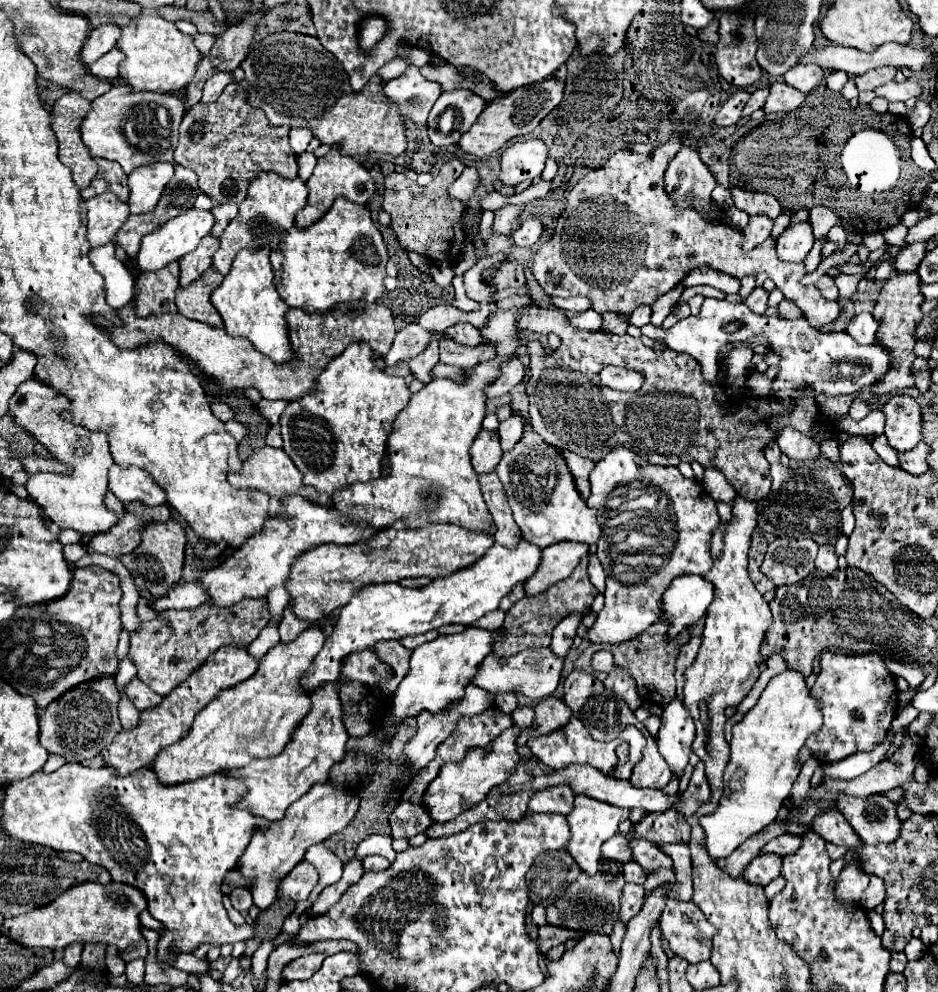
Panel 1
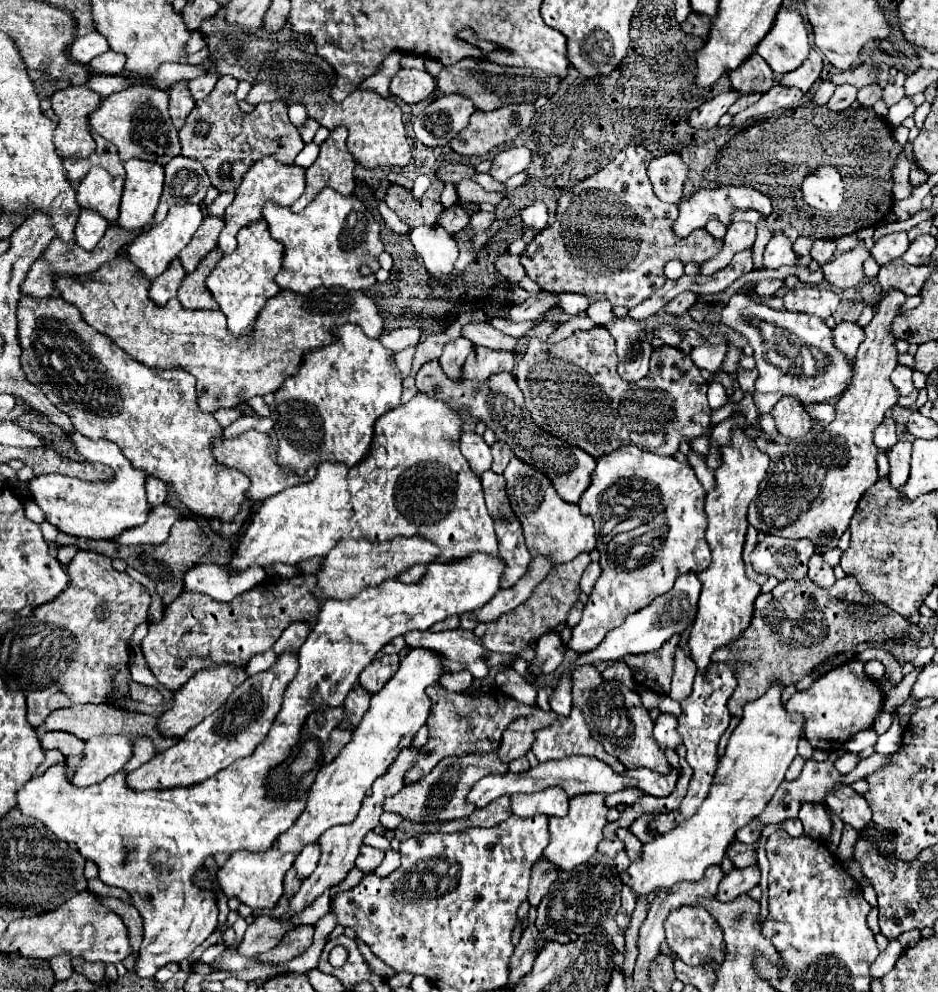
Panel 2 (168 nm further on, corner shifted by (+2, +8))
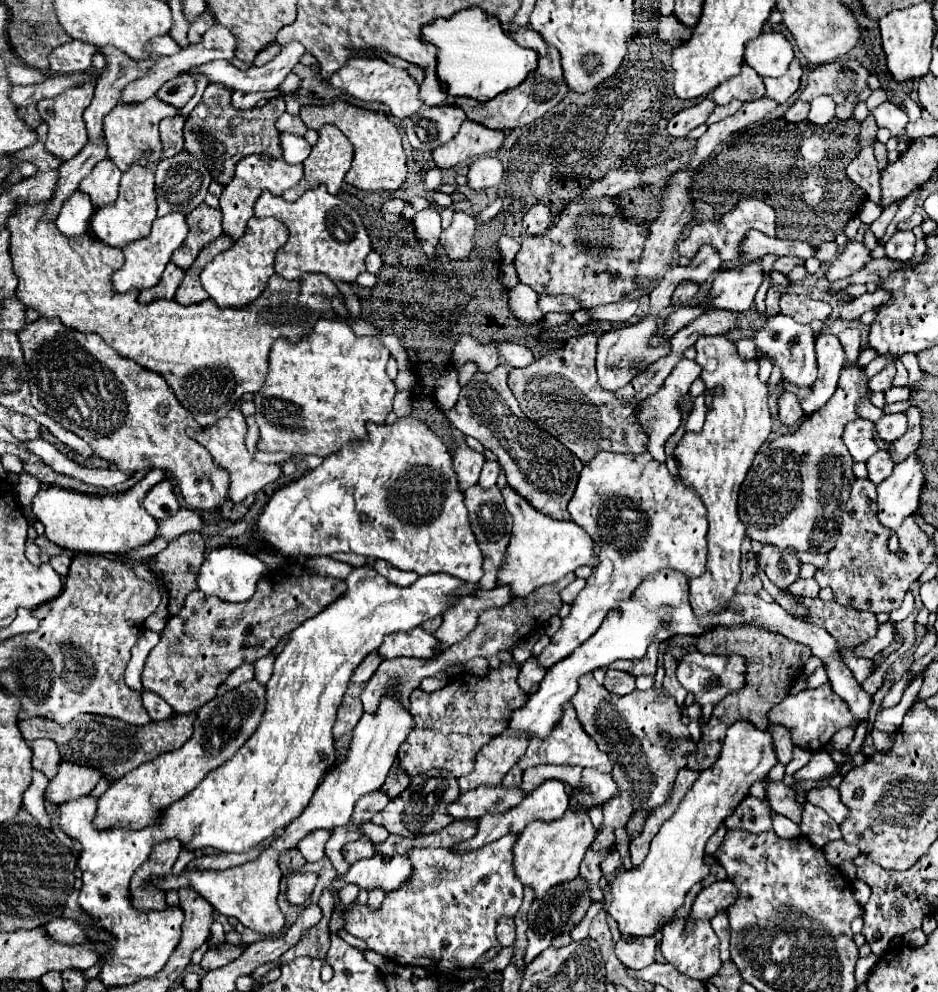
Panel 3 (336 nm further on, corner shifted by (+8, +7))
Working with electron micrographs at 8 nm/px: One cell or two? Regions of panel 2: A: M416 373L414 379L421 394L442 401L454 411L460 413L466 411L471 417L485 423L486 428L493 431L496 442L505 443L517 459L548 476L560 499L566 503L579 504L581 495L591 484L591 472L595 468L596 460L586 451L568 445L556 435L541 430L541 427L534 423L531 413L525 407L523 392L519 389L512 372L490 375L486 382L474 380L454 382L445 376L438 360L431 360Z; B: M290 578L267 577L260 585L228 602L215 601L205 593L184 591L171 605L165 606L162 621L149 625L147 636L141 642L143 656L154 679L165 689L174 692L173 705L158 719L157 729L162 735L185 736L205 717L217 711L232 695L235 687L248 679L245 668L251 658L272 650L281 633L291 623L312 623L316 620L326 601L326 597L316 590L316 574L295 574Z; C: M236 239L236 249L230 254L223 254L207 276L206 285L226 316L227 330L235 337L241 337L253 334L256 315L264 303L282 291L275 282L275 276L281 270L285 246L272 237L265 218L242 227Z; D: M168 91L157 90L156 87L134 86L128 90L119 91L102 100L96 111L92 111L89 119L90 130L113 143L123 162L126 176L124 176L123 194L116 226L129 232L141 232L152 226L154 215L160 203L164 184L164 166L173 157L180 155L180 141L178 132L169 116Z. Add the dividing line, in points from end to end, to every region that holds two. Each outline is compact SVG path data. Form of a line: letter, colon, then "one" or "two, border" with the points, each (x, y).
A: one
B: two, border (244, 668), (226, 663), (208, 666), (198, 670), (178, 690), (173, 691)
C: one
D: two, border (123, 162), (129, 158), (136, 157), (150, 160), (163, 166)

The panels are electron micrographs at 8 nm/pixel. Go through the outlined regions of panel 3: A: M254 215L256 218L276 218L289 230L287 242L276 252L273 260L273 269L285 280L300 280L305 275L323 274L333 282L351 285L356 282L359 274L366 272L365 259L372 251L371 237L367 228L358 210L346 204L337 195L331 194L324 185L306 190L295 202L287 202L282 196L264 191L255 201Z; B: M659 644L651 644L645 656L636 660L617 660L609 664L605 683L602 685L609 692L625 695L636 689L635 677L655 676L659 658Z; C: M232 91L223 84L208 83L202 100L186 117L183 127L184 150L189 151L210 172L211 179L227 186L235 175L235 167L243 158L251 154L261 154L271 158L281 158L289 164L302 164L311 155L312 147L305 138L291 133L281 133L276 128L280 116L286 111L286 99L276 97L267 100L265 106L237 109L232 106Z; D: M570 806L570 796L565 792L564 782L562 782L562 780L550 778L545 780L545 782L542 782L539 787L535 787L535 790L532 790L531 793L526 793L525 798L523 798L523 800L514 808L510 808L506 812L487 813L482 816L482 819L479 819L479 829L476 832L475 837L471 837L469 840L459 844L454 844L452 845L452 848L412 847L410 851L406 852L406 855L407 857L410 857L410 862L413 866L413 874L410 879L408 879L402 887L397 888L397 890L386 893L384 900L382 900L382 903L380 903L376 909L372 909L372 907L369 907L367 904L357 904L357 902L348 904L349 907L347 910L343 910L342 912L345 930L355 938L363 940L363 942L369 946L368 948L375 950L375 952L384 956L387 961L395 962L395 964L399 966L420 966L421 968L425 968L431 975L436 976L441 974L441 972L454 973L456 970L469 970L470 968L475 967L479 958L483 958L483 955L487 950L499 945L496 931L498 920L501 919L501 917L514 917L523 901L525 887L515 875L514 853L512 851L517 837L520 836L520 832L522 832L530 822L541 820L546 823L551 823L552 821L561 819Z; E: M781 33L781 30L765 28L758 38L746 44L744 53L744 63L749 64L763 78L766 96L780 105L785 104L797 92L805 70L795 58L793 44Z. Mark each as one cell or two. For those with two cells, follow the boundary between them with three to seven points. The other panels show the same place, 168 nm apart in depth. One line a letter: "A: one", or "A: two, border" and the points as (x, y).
A: one
B: two, border (608, 668), (628, 672), (634, 677)
C: two, border (281, 133), (279, 145), (282, 148), (283, 158)
D: two, border (519, 833), (510, 832), (485, 843), (475, 850), (454, 850), (451, 848)
E: two, border (795, 60), (787, 66), (786, 71), (782, 75), (766, 76), (763, 78)

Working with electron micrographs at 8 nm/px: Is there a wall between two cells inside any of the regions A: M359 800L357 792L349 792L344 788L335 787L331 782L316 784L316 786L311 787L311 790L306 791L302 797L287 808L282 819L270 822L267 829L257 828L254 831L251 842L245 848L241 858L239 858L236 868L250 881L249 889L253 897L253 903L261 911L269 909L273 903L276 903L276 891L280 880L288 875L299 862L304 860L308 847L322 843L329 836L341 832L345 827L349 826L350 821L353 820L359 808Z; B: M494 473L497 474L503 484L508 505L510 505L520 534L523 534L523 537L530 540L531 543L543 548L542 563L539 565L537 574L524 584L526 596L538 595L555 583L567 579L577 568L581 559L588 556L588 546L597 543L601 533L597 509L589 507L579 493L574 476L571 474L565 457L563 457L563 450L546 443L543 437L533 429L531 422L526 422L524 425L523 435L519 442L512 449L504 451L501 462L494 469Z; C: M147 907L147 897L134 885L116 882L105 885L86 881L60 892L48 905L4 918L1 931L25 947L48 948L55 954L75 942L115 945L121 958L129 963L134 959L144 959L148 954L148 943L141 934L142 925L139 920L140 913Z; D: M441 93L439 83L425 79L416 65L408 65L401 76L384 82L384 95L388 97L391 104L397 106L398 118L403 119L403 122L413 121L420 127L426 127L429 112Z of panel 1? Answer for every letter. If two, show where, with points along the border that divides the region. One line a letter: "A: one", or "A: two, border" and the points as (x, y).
A: one
B: two, border (588, 545), (584, 542), (566, 539), (553, 542), (543, 548)
C: one
D: one

